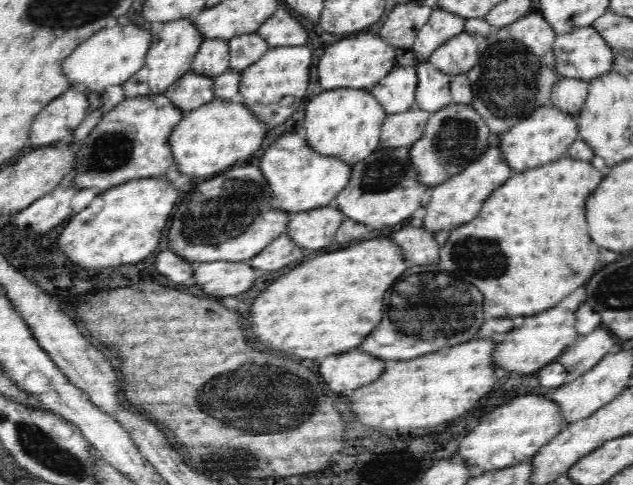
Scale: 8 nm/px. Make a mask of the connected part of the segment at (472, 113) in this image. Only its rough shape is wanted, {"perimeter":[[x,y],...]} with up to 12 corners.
{"perimeter":[[472,104],[430,113],[409,148],[431,189],[486,149],[489,126]]}

